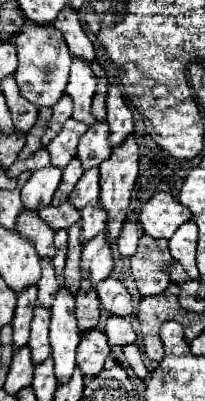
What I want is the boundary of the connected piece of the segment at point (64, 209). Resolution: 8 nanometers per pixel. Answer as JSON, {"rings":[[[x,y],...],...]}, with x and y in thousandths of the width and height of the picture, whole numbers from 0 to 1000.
{"rings":[[[307,504],[288,514],[210,514],[210,524],[190,524],[200,544],[259,569],[259,574],[288,574],[288,569],[337,569],[346,559],[385,554],[385,529],[366,524],[366,514],[346,514],[346,504]]]}

